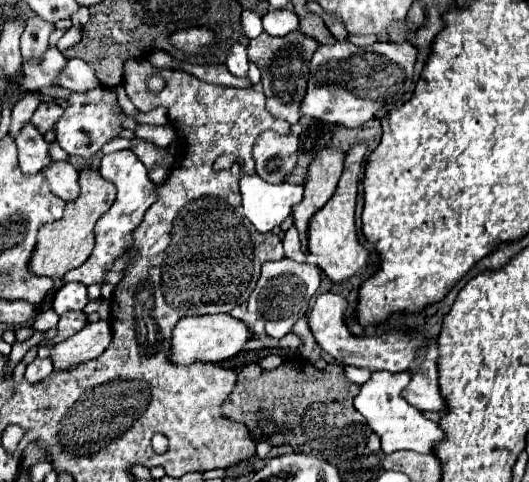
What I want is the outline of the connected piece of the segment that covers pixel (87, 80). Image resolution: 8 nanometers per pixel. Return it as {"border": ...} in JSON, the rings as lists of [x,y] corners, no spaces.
{"border":[[[81,58],[67,60],[65,70],[61,72],[61,78],[57,80],[57,86],[69,88],[71,92],[89,92],[95,88],[101,88],[99,78],[95,76],[95,70]]]}

